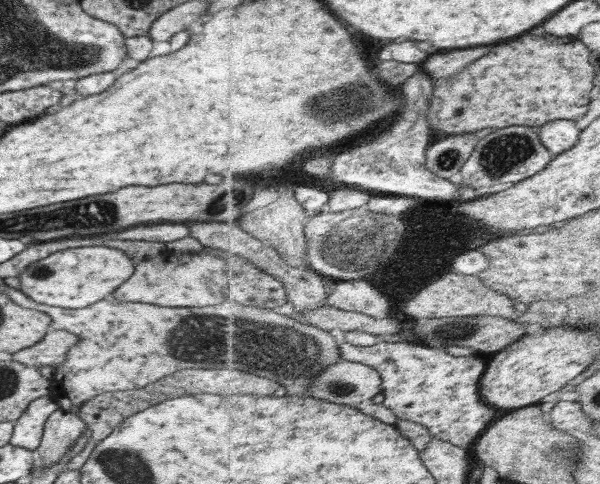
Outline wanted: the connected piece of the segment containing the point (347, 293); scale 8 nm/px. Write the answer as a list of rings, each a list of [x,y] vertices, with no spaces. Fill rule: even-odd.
[[[337,281],[334,289],[328,293],[328,304],[375,318],[389,312],[387,297],[363,281]]]

